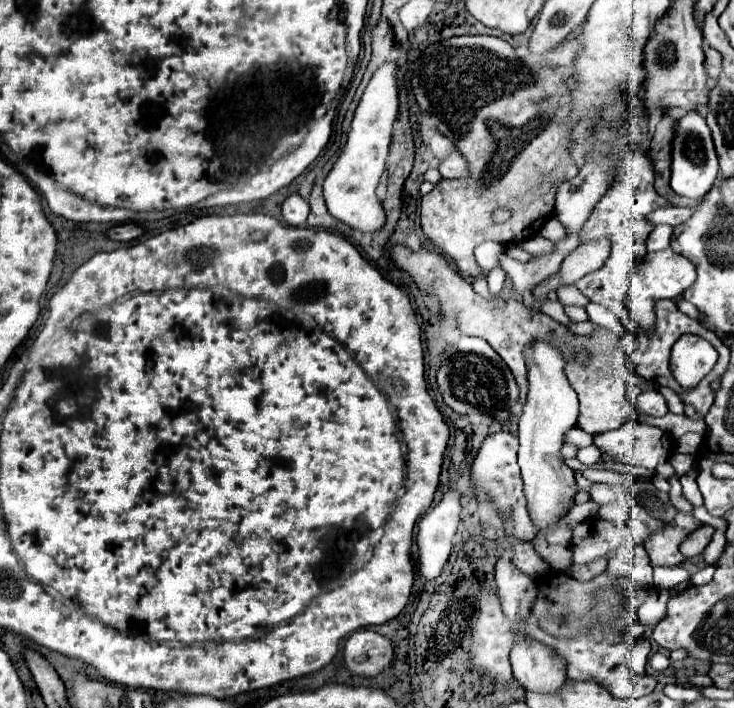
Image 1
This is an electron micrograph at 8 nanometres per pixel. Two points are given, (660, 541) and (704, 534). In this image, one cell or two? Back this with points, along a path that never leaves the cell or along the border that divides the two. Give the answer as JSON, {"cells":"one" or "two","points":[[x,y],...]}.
{"cells":"two","points":[[687,558],[683,553],[681,553],[680,545],[688,536],[690,536],[695,530],[698,530],[703,524]]}

